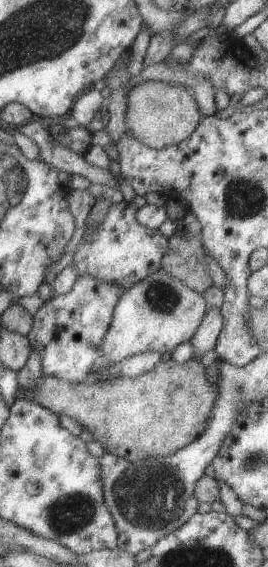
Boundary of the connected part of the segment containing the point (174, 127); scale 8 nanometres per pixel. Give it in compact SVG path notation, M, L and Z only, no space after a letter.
M145 80L131 87L127 93L125 129L131 131L131 135L147 147L160 150L187 139L200 118L194 94L181 85L172 86L165 82Z

